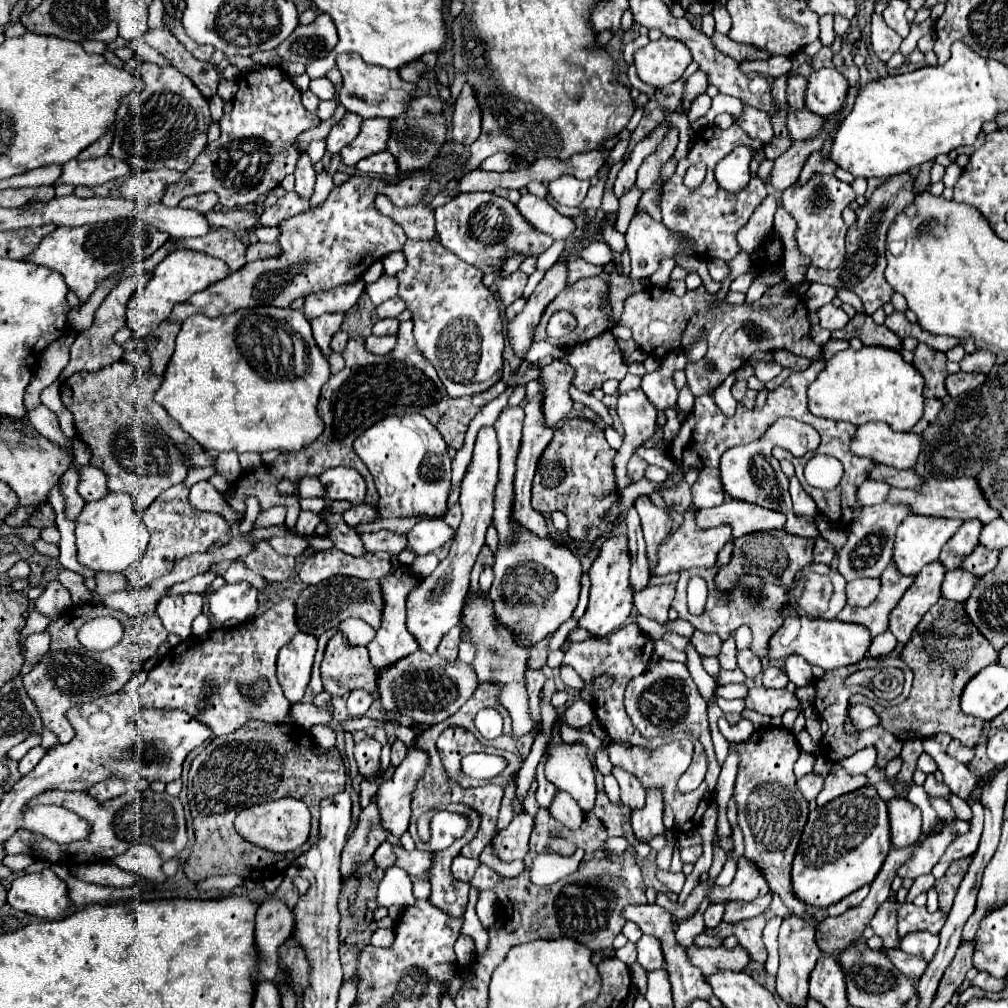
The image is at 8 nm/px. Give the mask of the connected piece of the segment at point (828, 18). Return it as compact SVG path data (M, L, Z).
M824 14L820 18L820 42L824 46L830 46L834 42L836 34L834 34L834 28L832 28L832 14Z

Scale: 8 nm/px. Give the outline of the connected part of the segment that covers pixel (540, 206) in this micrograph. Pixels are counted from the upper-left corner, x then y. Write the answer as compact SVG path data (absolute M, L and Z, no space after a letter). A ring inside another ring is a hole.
M524 194L520 198L520 202L516 204L516 208L534 230L548 234L554 240L570 238L576 230L576 224L572 218L558 214L546 200L540 200L532 194ZM572 224L574 224L574 228L572 228Z

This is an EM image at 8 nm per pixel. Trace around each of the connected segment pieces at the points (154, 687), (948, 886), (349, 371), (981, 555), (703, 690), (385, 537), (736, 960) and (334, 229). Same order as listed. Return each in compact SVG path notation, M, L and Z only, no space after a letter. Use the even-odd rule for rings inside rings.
M282 600L264 610L262 616L234 628L210 630L202 636L202 642L200 636L182 640L148 672L146 682L138 690L142 706L180 708L190 716L196 716L196 720L210 724L216 736L232 734L252 718L266 724L282 724L290 712L290 704L284 700L282 688L276 680L276 656L280 648L286 646L298 632L294 614L294 602ZM262 678L268 680L268 688L259 706L256 706L242 696L239 686L252 686Z
M960 858L960 860L952 862L950 868L946 870L946 874L944 874L940 880L936 880L936 886L934 886L934 888L936 888L936 892L938 892L940 910L942 910L944 914L948 914L950 908L952 908L952 900L954 900L954 896L956 896L956 890L958 890L958 886L960 886L960 882L962 882L968 866L970 866L970 860L972 860L972 858Z
M412 320L400 322L398 344L386 356L370 354L364 348L364 338L362 336L352 336L348 340L348 346L342 354L344 360L346 360L346 368L328 378L328 382L322 388L320 404L318 404L320 418L326 424L330 424L330 426L326 426L326 432L324 432L324 434L330 436L330 452L324 450L322 438L308 444L304 450L290 452L290 454L282 452L272 462L272 466L262 466L262 468L242 476L234 484L234 494L240 496L240 498L256 496L260 500L262 510L284 504L288 508L286 526L294 528L296 516L300 514L300 498L280 496L278 490L276 490L278 478L288 476L292 482L298 484L298 480L302 476L320 476L330 466L352 466L354 470L358 470L364 476L366 482L372 482L372 474L368 472L366 464L354 454L352 442L356 440L358 434L362 434L366 428L370 428L372 424L376 424L380 418L386 418L386 416L404 416L404 414L418 412L418 414L426 416L430 420L430 424L434 424L438 428L438 432L442 434L442 438L448 446L460 450L462 444L464 444L464 434L468 430L470 420L476 416L476 412L482 408L482 404L488 404L490 400L498 398L506 390L506 382L500 380L490 390L486 390L486 392L482 392L474 398L472 396L470 398L468 396L450 398L444 384L440 382L434 366L422 356L422 352L418 352L416 340L414 340L414 334L412 334L412 326L414 326Z
M976 546L972 550L972 554L964 558L964 562L960 564L960 568L980 578L986 572L992 572L992 568L996 566L996 560L998 560L998 552L996 550L988 550L988 548Z
M688 644L688 648L686 648L686 656L688 656L688 670L690 670L690 674L692 674L692 678L694 678L696 686L698 686L698 690L700 690L700 694L702 694L702 698L704 698L706 702L710 702L710 700L714 698L714 692L716 692L716 682L714 682L714 678L702 668L702 664L700 664L700 654L694 650L692 644Z
M386 530L372 532L372 534L362 532L360 540L362 540L366 552L382 550L382 552L388 552L388 554L400 554L406 548L406 536L398 536L398 534L386 532Z
M690 946L688 958L706 976L710 976L712 972L720 972L720 970L744 970L748 964L748 952L740 946L736 946L732 950L728 950L724 946L720 946L720 948Z
M422 172L398 176L396 184L388 184L372 176L352 176L346 184L334 186L328 200L318 208L281 222L282 234L278 244L284 248L284 256L248 262L244 268L240 268L240 272L232 272L218 284L212 284L206 290L196 292L196 296L188 298L186 302L176 304L168 316L168 322L184 322L192 314L216 318L254 306L288 308L300 296L330 290L360 278L366 264L370 266L390 252L402 250L406 242L404 230L376 210L376 194L386 194L394 206L414 206L420 202L422 194L426 192L424 186L428 186L430 180L432 176Z

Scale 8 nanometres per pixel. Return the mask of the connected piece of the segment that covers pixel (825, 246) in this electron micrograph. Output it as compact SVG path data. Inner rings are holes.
M812 176L808 184L804 186L790 186L782 192L782 204L784 208L796 218L798 230L796 240L800 250L810 256L812 266L818 268L838 268L844 260L844 236L848 226L842 220L842 210L856 198L850 184L844 184L836 180L834 176Z

